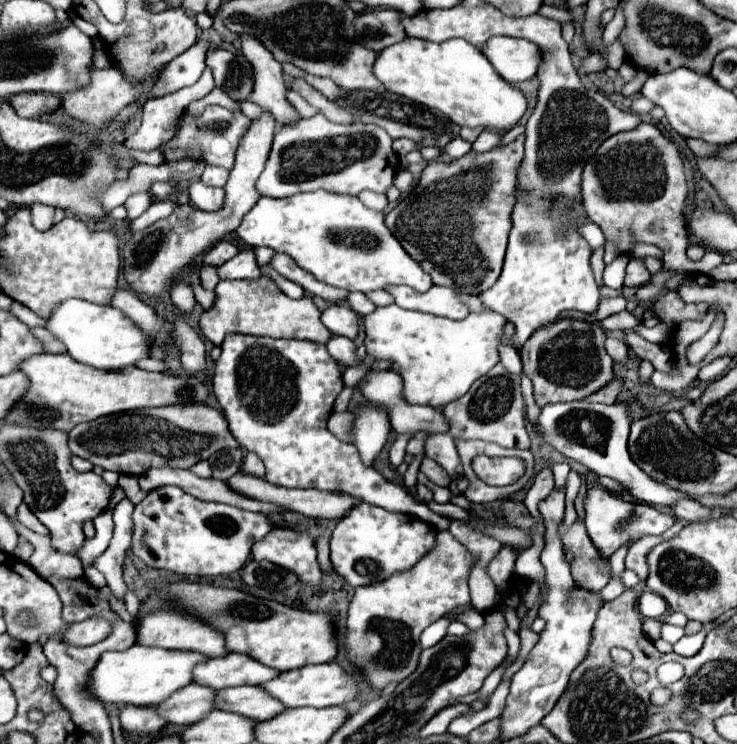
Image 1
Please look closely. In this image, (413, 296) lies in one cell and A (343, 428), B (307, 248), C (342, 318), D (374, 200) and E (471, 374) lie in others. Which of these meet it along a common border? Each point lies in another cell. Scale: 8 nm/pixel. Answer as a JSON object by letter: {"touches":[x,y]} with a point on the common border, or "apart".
{"A":"apart","B":{"touches":[410,286]},"C":"apart","D":"apart","E":{"touches":[430,313]}}

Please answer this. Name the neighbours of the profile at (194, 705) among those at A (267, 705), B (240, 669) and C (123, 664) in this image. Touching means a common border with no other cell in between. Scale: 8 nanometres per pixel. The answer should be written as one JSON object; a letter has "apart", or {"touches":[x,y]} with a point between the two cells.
{"A":{"touches":[216,700]},"B":{"touches":[209,686]},"C":{"touches":[173,693]}}

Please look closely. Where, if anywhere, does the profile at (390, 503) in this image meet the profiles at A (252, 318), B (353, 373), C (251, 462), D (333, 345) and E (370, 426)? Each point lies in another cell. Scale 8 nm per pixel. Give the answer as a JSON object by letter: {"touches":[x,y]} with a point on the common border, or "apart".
{"A":{"touches":[272,337]},"B":{"touches":[341,378]},"C":{"touches":[259,458]},"D":{"touches":[331,357]},"E":{"touches":[360,456]}}

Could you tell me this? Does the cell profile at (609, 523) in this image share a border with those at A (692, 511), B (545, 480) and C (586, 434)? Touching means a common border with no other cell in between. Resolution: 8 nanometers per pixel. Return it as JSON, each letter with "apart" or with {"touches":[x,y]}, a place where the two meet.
{"A":{"touches":[672,515]},"B":"apart","C":{"touches":[653,505]}}

